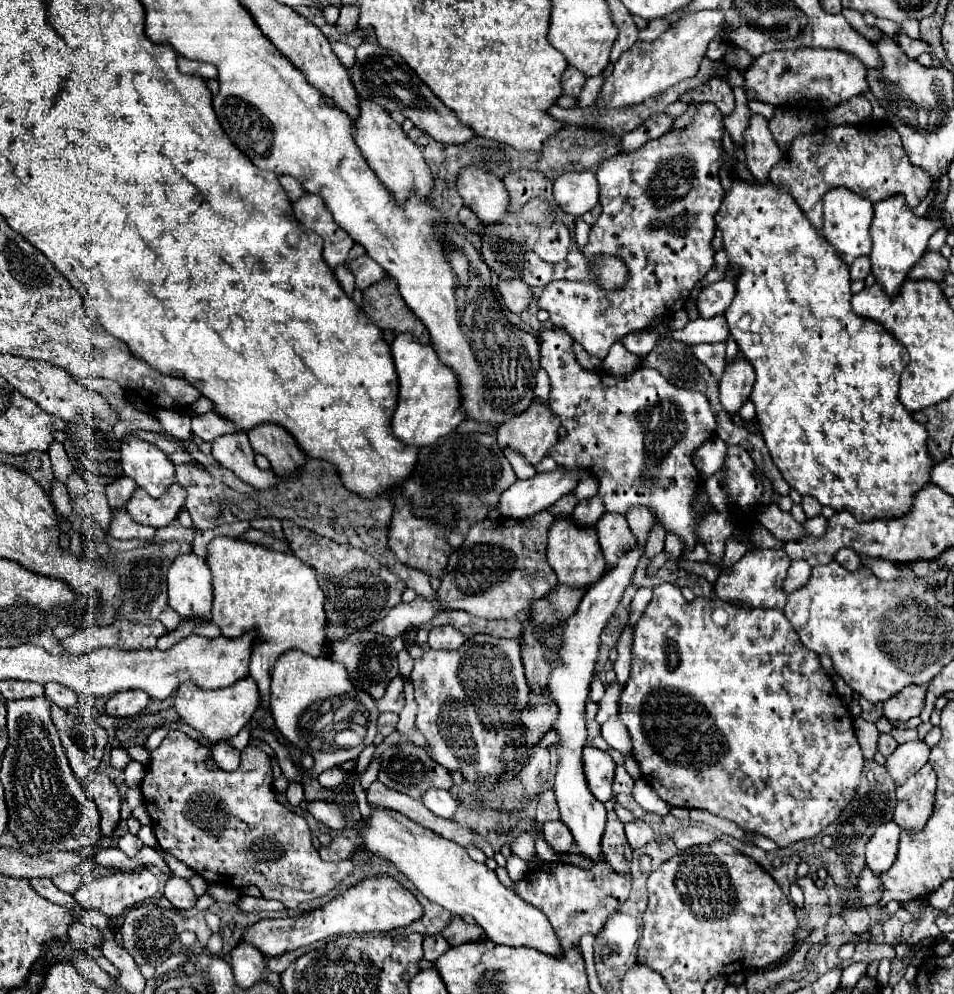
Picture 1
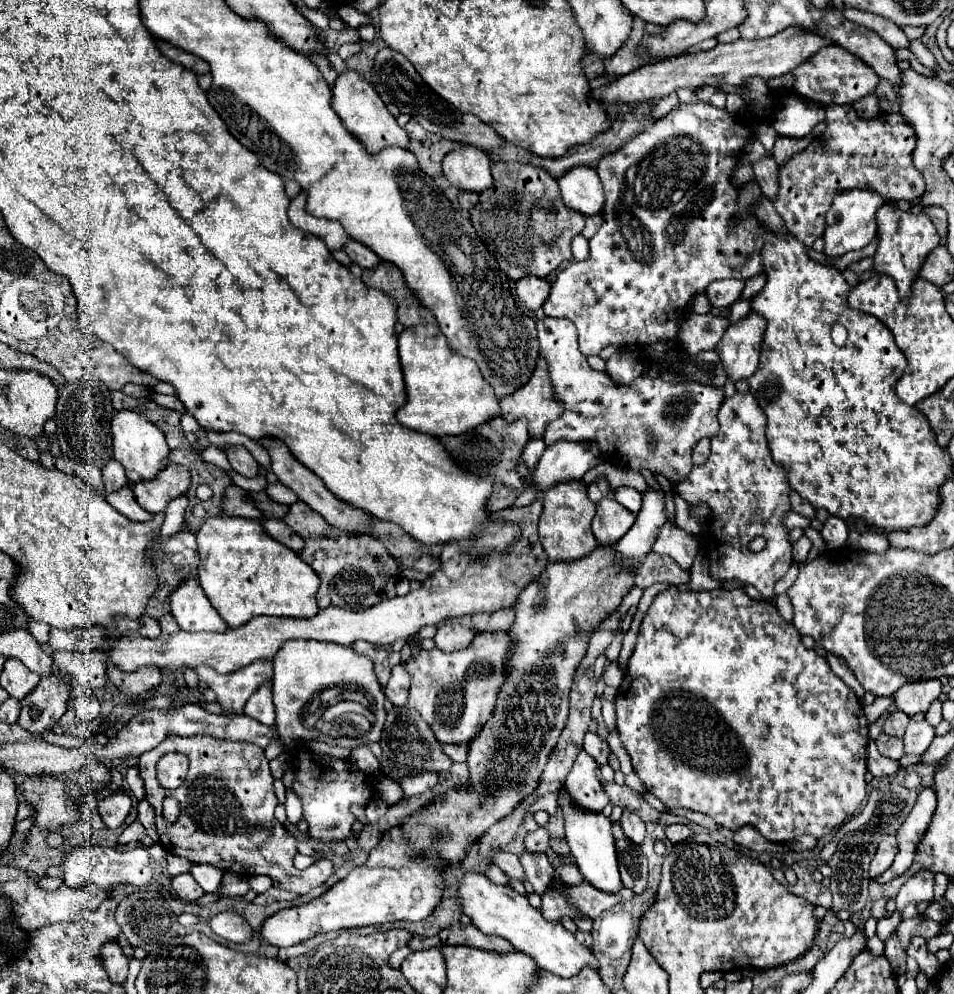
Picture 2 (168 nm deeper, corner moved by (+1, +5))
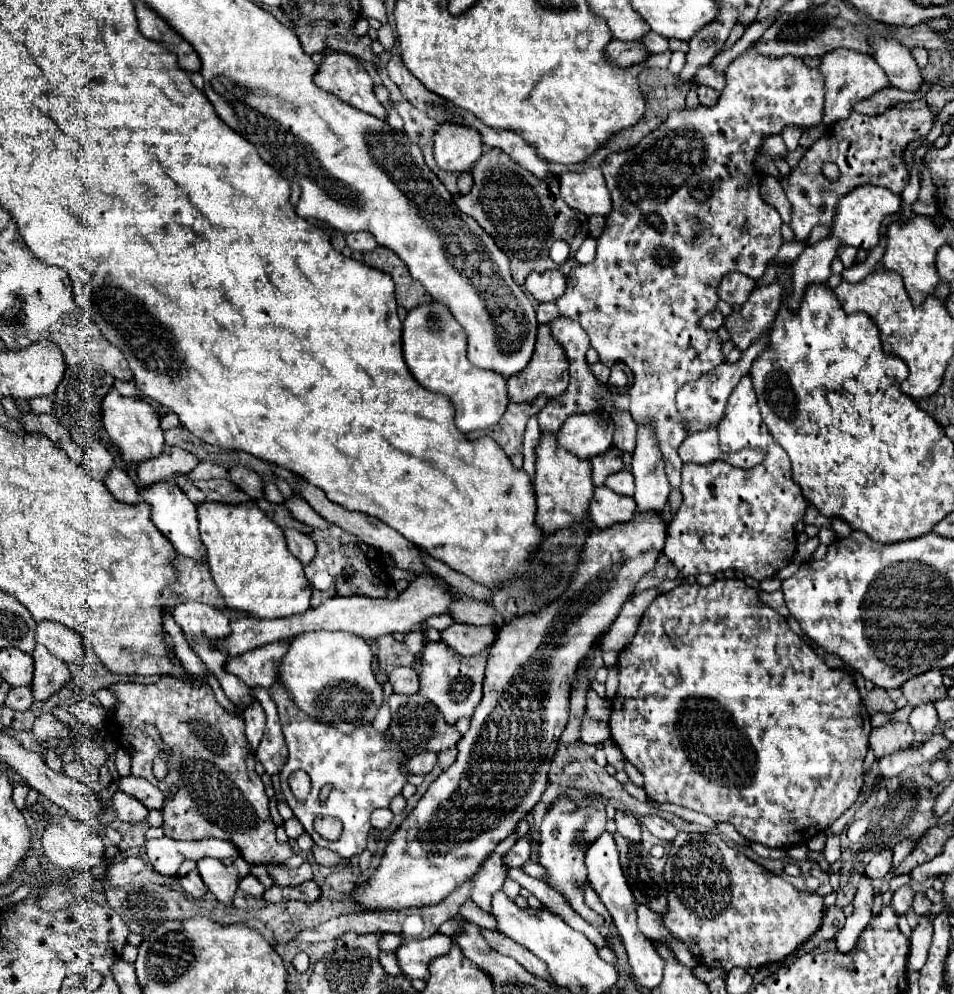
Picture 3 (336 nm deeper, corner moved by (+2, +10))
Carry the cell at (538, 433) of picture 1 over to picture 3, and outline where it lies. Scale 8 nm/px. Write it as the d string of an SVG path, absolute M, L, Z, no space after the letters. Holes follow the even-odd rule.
M539 324L537 344L535 344L535 352L533 352L531 362L527 364L525 370L521 370L519 374L515 374L507 380L509 400L511 402L533 402L541 394L545 394L549 400L557 398L559 394L563 394L567 390L567 384L569 384L569 370L567 368L569 368L569 362L565 358L563 350L559 350L559 344L551 338L547 324Z

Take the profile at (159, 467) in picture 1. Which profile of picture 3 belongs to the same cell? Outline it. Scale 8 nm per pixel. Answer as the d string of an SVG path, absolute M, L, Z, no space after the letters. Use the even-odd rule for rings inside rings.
M111 390L111 394L103 398L103 426L111 444L119 450L121 460L127 464L141 464L163 454L165 438L161 430L161 418L153 406L139 398L125 398L117 390Z

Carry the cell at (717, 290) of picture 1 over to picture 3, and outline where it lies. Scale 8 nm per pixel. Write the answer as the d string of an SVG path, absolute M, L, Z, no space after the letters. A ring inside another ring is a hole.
M731 272L719 282L719 298L729 304L743 304L753 292L753 288L755 288L753 278L747 278L739 272Z

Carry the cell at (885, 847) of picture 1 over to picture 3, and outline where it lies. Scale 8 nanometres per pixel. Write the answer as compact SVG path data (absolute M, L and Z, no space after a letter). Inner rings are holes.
M881 850L879 854L875 854L875 858L865 868L865 876L871 880L885 878L891 872L891 856L893 856L891 850Z

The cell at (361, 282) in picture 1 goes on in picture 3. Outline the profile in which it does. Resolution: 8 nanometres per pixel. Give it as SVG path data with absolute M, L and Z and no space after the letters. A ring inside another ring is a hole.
M353 232L353 234L347 234L345 240L347 240L347 246L357 252L369 252L377 248L377 242L371 232Z

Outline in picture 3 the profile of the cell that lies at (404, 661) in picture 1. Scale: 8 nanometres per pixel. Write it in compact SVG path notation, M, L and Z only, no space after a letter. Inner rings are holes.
M411 632L405 636L405 644L411 650L411 654L419 654L423 644L425 644L425 636L421 632Z

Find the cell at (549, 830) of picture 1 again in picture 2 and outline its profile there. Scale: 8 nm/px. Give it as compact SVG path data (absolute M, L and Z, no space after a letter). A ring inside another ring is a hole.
M538 827L536 831L526 835L524 845L526 845L526 851L530 851L530 853L546 853L550 847L550 835L546 829Z

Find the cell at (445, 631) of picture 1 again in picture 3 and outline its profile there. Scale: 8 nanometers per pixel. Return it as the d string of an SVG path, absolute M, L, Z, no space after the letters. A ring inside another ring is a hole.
M453 622L449 628L441 632L441 642L445 642L461 656L479 654L483 648L491 646L493 640L495 640L495 632L491 626L469 626L469 624Z

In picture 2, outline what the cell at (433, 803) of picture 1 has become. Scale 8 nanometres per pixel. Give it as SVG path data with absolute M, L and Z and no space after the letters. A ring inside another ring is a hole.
M422 771L420 775L408 775L408 779L402 779L400 787L404 789L406 797L410 795L420 795L426 791L432 791L438 781L438 775L434 771Z

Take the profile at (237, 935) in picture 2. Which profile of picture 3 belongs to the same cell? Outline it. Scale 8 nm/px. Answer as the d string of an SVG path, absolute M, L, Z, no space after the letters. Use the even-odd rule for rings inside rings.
M217 858L197 860L197 870L207 886L207 890L225 906L233 906L233 894L237 890L239 878L245 878L251 872L251 866L237 858L231 866L225 866Z

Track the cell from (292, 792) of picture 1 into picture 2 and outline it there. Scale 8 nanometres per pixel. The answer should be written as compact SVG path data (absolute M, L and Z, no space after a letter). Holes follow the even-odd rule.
M292 791L286 793L286 815L292 825L298 825L302 819L302 803L300 803L300 799L296 799L296 795Z

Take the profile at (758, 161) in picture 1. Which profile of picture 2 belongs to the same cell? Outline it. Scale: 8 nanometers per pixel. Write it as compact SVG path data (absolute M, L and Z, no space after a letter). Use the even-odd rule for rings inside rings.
M764 157L764 159L756 161L754 175L756 175L756 181L762 189L762 195L772 201L772 195L776 195L776 191L778 191L778 179L776 179L778 165L776 165L774 157Z

